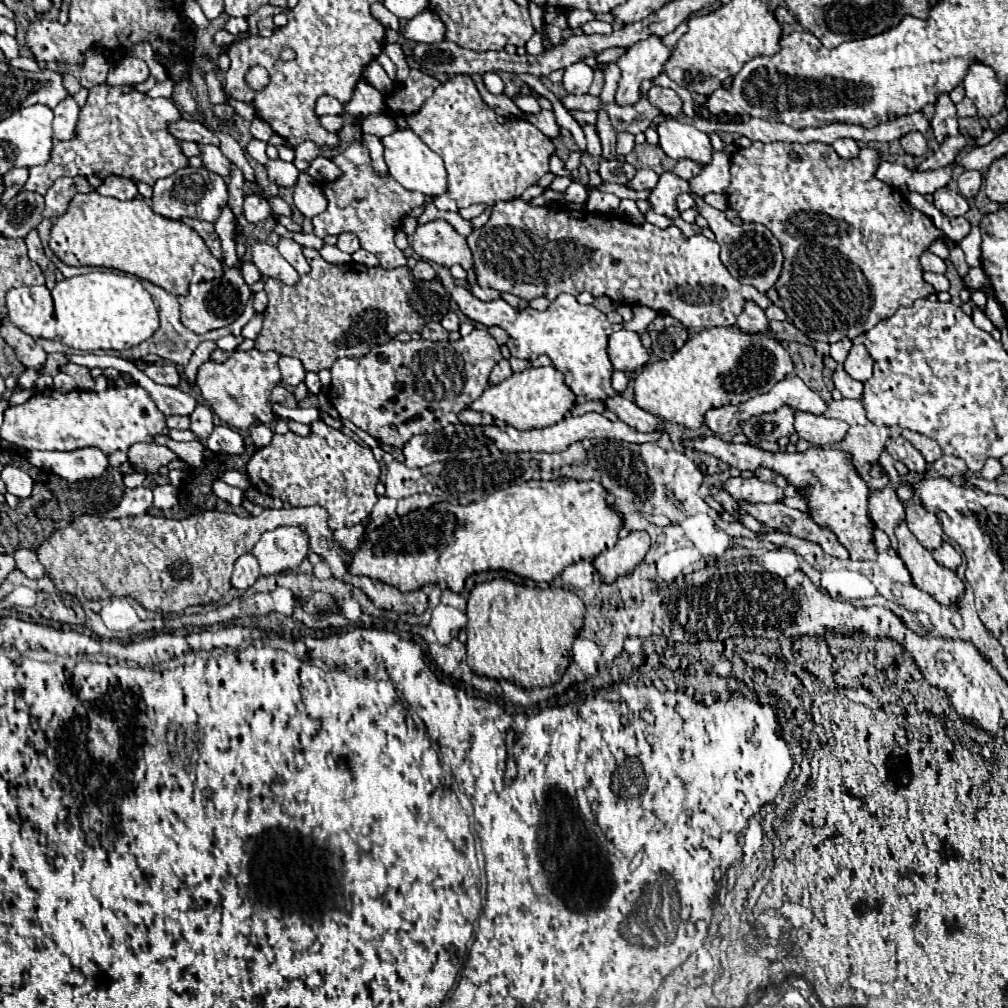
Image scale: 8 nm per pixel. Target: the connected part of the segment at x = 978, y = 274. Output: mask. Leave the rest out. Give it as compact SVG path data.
M971 268L969 274L963 278L963 282L967 286L973 286L975 290L979 290L981 286L989 286L989 280L987 280L987 276L985 276L985 272L981 268Z

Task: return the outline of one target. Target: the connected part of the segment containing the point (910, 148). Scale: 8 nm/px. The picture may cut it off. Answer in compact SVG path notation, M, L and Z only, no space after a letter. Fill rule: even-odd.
M909 132L901 138L901 146L911 156L923 156L927 152L927 140L921 136L921 132Z

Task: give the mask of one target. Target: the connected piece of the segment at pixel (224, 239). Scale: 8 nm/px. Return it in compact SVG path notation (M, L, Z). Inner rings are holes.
M225 206L223 212L221 212L221 216L219 216L219 220L215 222L215 230L217 230L217 234L221 238L221 246L223 246L225 266L233 266L233 264L239 266L237 254L235 254L235 240L233 240L233 228L235 228L233 220L235 220L235 216L233 216L231 208Z

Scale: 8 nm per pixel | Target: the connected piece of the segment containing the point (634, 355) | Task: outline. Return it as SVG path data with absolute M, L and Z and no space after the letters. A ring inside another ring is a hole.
M617 330L609 336L607 354L613 368L621 372L635 372L649 362L649 352L643 348L639 334L629 330Z

